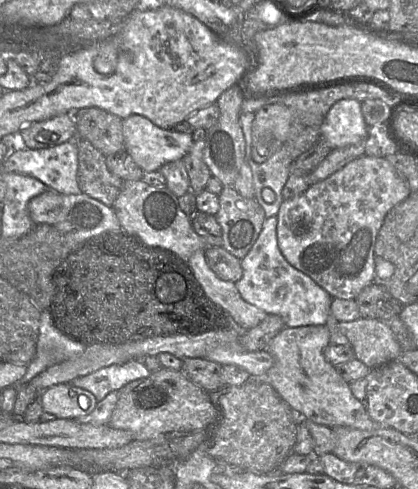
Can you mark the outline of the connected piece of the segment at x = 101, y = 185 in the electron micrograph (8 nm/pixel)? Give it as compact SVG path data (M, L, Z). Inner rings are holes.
M77 136L70 141L75 142L78 151L77 183L81 193L111 207L124 181L108 170L106 156L89 141Z

